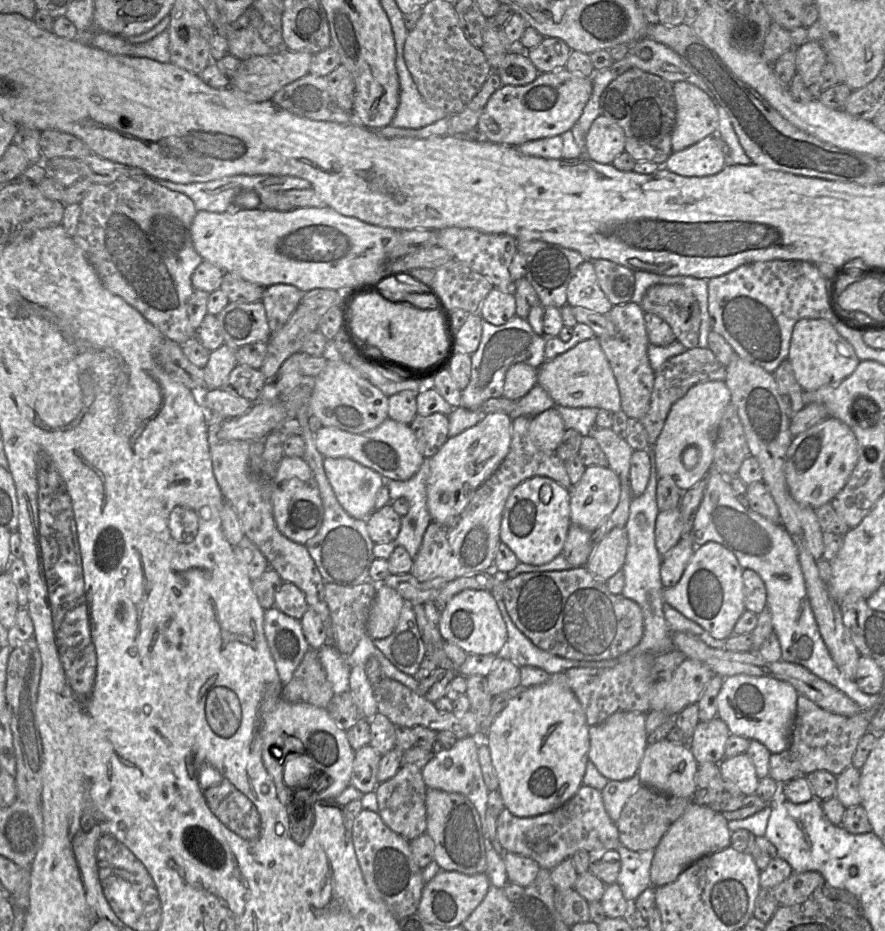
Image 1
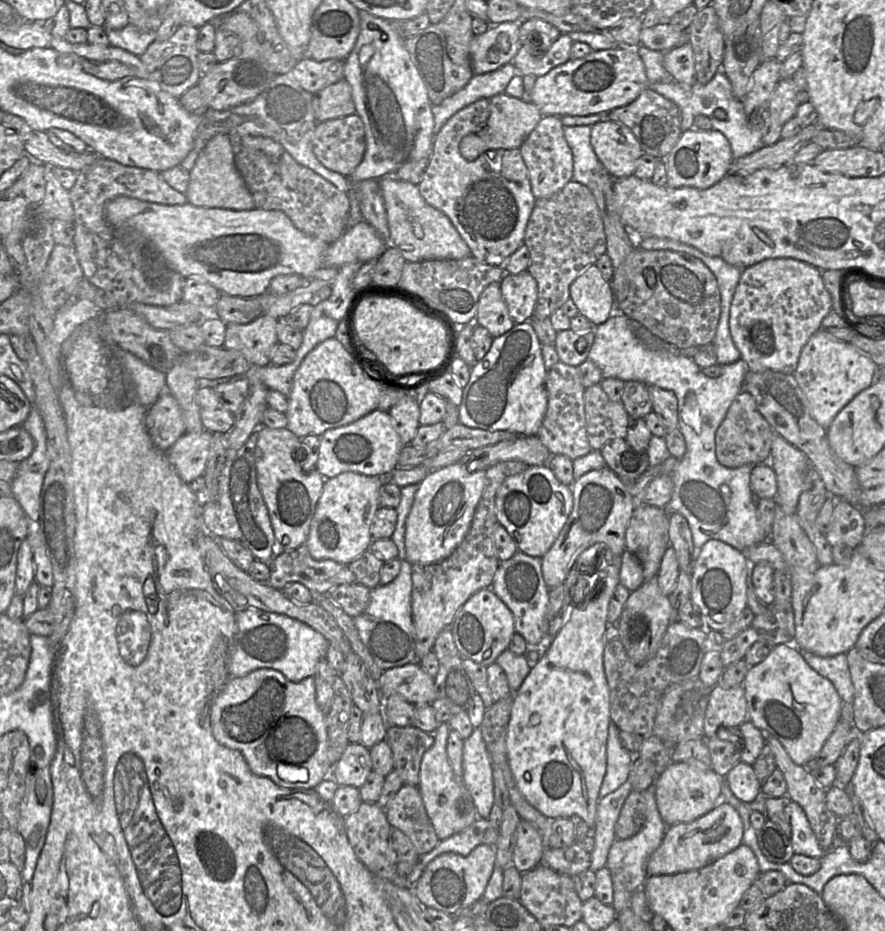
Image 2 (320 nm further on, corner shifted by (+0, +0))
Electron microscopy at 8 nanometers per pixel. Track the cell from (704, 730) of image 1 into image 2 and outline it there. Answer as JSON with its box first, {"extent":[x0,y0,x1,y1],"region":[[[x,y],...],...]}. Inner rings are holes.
{"extent":[704,684,747,738],"region":[[[720,684],[711,689],[704,719],[705,738],[719,729],[739,727],[747,718],[747,700],[743,686],[724,688]]]}

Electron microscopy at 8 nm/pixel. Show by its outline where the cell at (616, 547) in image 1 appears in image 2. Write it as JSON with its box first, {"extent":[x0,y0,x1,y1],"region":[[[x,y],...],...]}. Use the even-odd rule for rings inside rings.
{"extent":[506,553,620,830],"region":[[[599,553],[596,563],[601,565],[601,569],[596,572],[598,576],[598,585],[595,585],[590,592],[589,589],[586,590],[586,594],[584,594],[584,602],[581,602],[582,604],[573,606],[573,609],[558,633],[551,639],[551,641],[547,641],[546,645],[542,647],[542,653],[536,665],[531,668],[520,688],[512,694],[512,709],[506,734],[506,749],[509,768],[519,791],[530,805],[551,820],[579,816],[586,822],[590,830],[594,827],[598,794],[606,772],[606,744],[608,728],[611,722],[609,686],[603,664],[605,632],[608,626],[608,606],[616,586],[620,583],[620,568],[617,568],[613,564],[609,564],[605,555]]]}

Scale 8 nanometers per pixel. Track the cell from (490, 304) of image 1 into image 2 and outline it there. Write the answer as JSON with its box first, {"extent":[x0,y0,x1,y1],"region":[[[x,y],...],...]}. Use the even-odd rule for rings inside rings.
{"extent":[500,271,538,324],"region":[[[527,271],[505,274],[500,283],[502,297],[515,324],[528,322],[534,315],[538,297],[537,282]]]}

